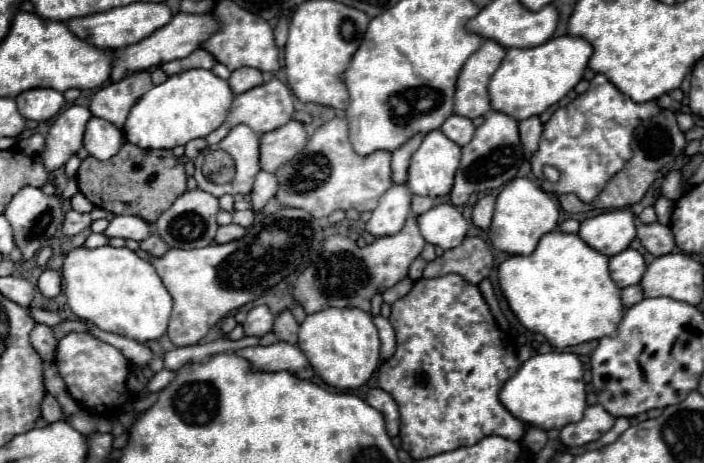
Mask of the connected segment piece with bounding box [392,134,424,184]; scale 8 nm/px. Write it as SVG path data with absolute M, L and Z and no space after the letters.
M422 134L412 136L402 148L392 152L392 184L406 184L406 172L408 172L410 158L416 152L416 148L420 146L422 138L424 138Z

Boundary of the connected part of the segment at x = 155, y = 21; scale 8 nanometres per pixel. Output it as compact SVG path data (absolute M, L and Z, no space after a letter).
M134 2L122 8L112 8L108 12L100 14L90 14L82 18L72 18L68 20L68 28L88 44L94 44L102 50L120 50L130 44L136 44L156 32L158 28L166 26L172 20L172 10L166 4L156 4L156 2Z

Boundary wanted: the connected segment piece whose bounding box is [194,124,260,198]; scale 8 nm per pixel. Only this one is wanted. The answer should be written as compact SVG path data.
M238 124L234 126L228 136L216 144L218 150L226 150L234 162L236 162L236 176L234 176L234 182L230 184L212 184L208 182L202 172L196 172L194 178L198 182L198 188L214 194L214 196L224 196L224 194L250 194L252 190L252 184L254 184L254 178L256 174L260 172L260 162L258 162L258 150L260 146L260 138L256 132L252 132L246 124Z

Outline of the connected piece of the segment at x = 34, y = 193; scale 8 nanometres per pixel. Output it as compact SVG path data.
M26 186L10 200L4 216L14 228L14 240L16 240L16 246L22 250L22 256L32 258L42 248L42 244L50 240L56 234L56 230L62 226L64 210L58 194L44 194L40 188Z

